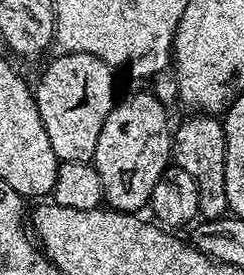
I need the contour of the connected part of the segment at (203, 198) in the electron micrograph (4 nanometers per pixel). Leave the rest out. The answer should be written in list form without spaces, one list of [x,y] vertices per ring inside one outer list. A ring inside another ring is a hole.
[[[200,112],[194,113],[181,127],[171,134],[172,165],[183,168],[195,180],[199,188],[198,215],[202,219],[226,217],[227,188],[225,187],[225,165],[227,164],[227,144],[224,125],[216,117]]]

